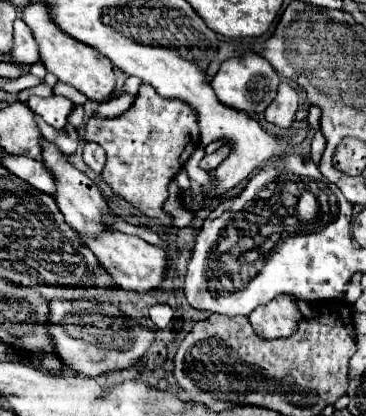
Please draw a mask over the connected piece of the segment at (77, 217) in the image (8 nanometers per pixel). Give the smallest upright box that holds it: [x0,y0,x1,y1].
[41,140,111,234]

